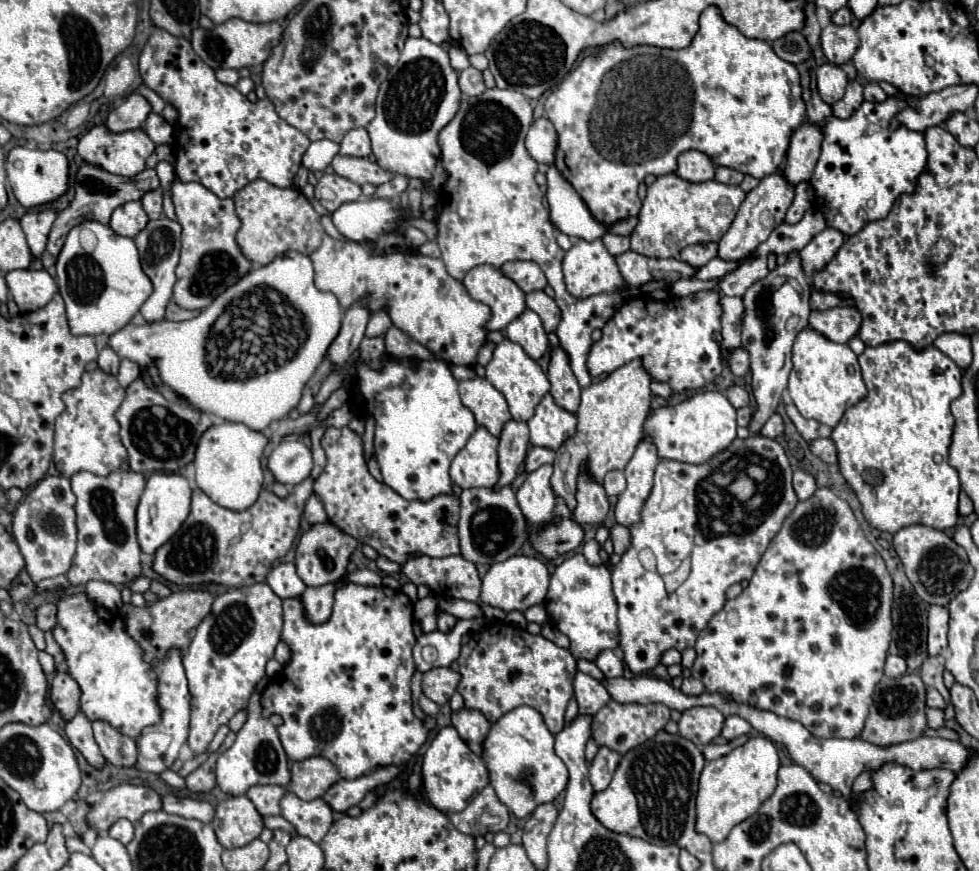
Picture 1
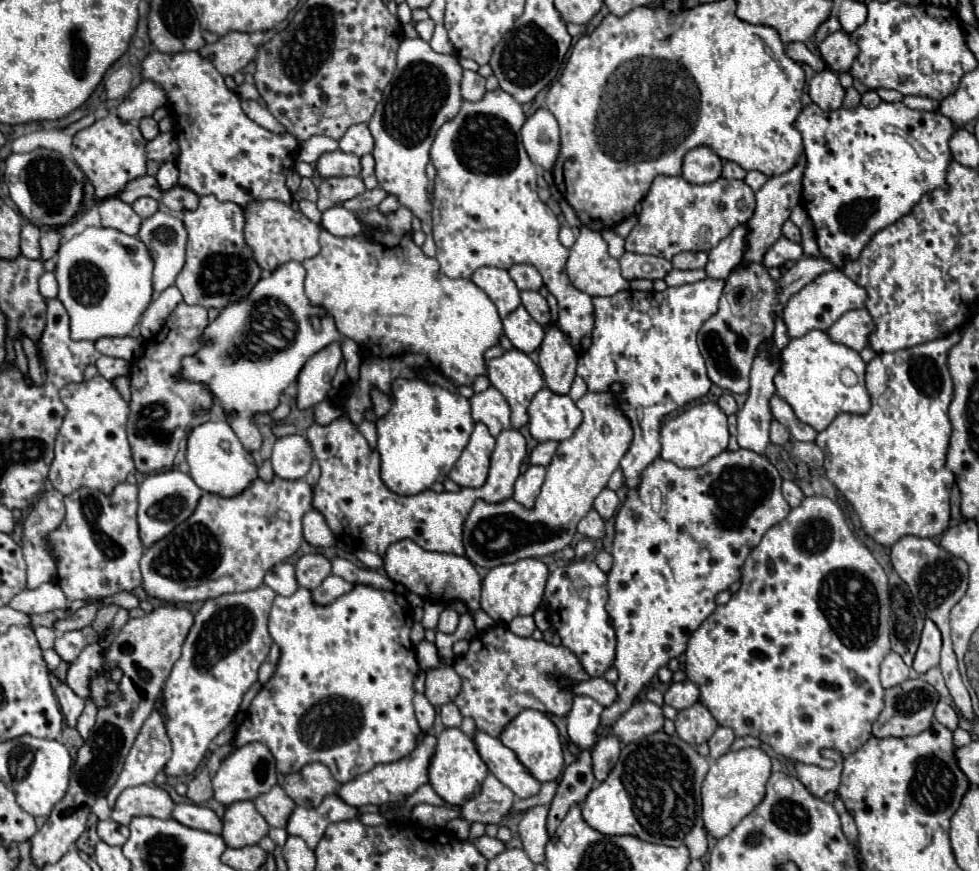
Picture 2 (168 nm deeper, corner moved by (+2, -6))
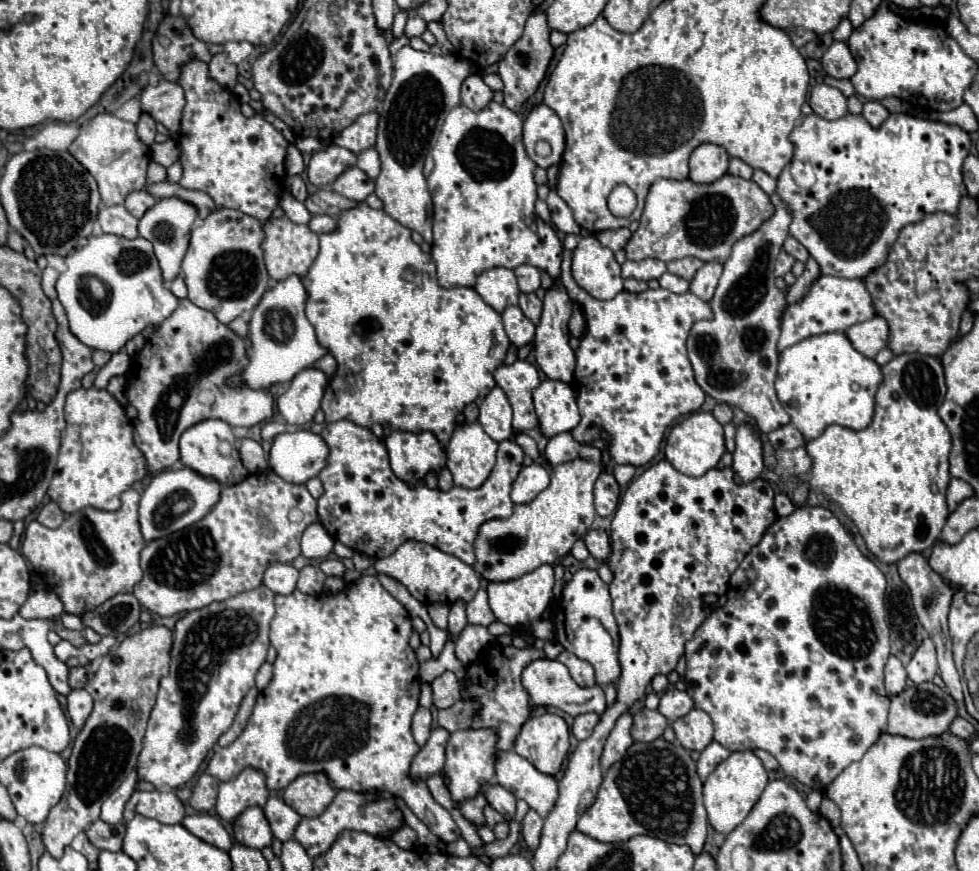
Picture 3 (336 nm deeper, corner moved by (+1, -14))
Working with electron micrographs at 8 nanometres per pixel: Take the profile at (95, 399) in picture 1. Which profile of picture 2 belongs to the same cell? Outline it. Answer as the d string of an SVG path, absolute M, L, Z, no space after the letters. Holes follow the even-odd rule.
M99 374L91 380L63 386L61 402L67 406L67 416L57 432L55 458L49 468L53 488L61 494L69 494L87 486L109 494L115 484L125 482L127 474L135 470L125 434L125 422L129 416L127 402L121 398L113 382Z

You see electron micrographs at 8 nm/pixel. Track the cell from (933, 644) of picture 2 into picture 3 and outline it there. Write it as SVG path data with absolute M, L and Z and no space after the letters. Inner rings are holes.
M930 638L922 640L920 648L916 650L916 654L912 656L910 664L906 666L906 672L908 672L908 678L914 684L928 682L928 680L932 680L936 676L936 672L938 672L936 648L934 648L934 642Z

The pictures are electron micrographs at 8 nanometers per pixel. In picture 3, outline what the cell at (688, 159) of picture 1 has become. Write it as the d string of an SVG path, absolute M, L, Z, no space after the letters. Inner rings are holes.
M700 144L690 156L690 180L698 184L708 184L722 178L728 170L730 156L718 144Z

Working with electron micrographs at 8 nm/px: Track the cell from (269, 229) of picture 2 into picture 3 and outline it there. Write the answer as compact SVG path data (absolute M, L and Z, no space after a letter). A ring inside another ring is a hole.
M286 218L268 220L264 224L264 232L266 232L266 240L262 242L262 250L264 250L264 260L266 260L268 274L274 280L284 280L292 274L304 278L308 274L312 262L318 256L318 234L310 232L308 226L294 224L292 220L286 220Z

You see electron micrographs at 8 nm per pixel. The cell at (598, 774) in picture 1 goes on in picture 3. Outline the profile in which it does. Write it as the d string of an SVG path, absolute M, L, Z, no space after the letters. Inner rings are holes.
M624 712L616 720L616 724L614 724L606 744L604 744L604 752L602 752L602 758L600 758L604 770L610 768L610 764L614 764L616 760L620 760L626 754L626 750L630 748L630 744L634 742L632 736L630 736L630 728L632 728L632 714Z

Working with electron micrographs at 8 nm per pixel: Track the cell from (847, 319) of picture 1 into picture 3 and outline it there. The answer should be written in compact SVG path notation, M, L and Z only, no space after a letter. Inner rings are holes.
M874 316L866 322L854 324L846 334L854 348L868 358L874 358L882 348L886 348L890 338L888 322L882 316Z

